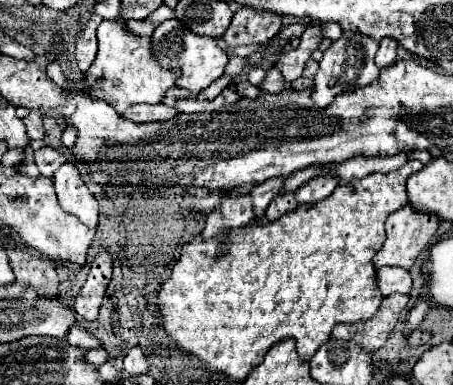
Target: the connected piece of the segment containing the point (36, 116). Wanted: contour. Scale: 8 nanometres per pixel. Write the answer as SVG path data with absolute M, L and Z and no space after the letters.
M39 111L29 113L29 115L23 119L23 123L25 123L25 127L27 127L29 139L43 139L45 129L43 129L43 121L41 121L41 113L39 113Z

